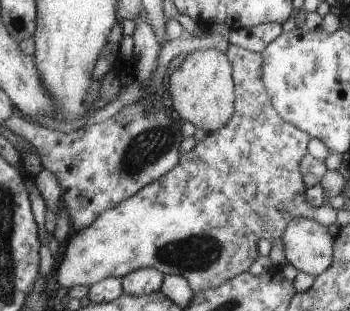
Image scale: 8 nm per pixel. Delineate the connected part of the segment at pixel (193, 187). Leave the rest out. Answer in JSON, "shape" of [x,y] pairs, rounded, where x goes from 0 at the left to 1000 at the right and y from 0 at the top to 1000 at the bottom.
{"shape":[[[657,145],[649,151],[646,174],[657,183],[669,215],[669,257],[674,267],[674,354],[660,389],[651,389],[649,402],[640,402],[617,424],[594,428],[583,450],[563,460],[531,495],[517,498],[511,524],[483,556],[420,592],[411,605],[403,605],[403,614],[386,621],[383,630],[366,633],[334,666],[291,685],[266,720],[234,736],[234,746],[203,746],[191,772],[183,830],[171,839],[171,852],[160,871],[163,904],[174,920],[191,929],[214,923],[214,916],[249,916],[260,923],[283,900],[294,904],[311,887],[354,894],[366,878],[403,862],[443,862],[471,884],[526,891],[546,913],[554,939],[583,939],[589,929],[626,923],[643,913],[646,904],[711,871],[711,859],[740,826],[740,775],[746,768],[769,775],[791,768],[791,762],[809,768],[823,723],[843,701],[900,698],[906,678],[877,646],[877,627],[871,627],[877,601],[871,601],[871,582],[866,582],[869,556],[857,540],[863,511],[880,495],[877,473],[883,473],[883,447],[891,441],[846,402],[814,389],[786,350],[771,299],[751,260],[754,183],[749,170],[717,167],[706,158]]]}

